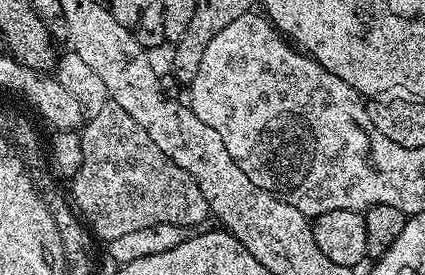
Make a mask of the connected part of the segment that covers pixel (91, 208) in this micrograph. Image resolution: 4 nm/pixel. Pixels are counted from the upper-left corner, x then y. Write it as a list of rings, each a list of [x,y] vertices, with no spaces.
[[[107,100],[81,131],[81,170],[72,180],[70,196],[91,234],[109,244],[139,228],[172,223],[196,226],[210,213],[192,176],[161,152],[148,132],[120,104]]]

